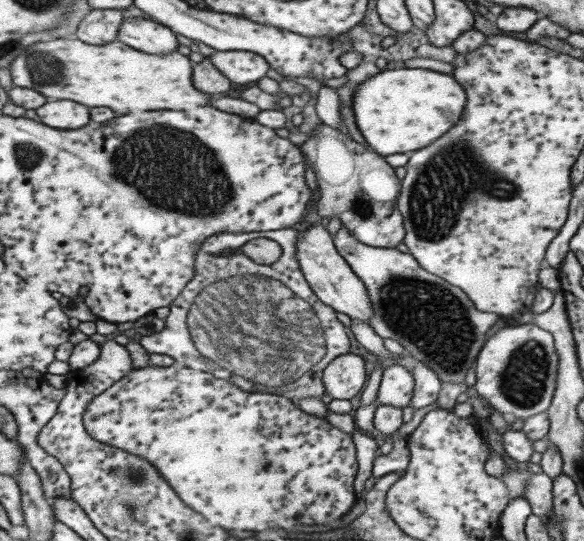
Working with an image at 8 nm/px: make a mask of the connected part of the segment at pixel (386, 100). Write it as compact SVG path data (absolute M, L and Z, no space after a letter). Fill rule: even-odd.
M388 67L366 79L352 95L354 122L366 145L381 156L416 151L444 135L464 109L464 88L450 74L421 68Z

